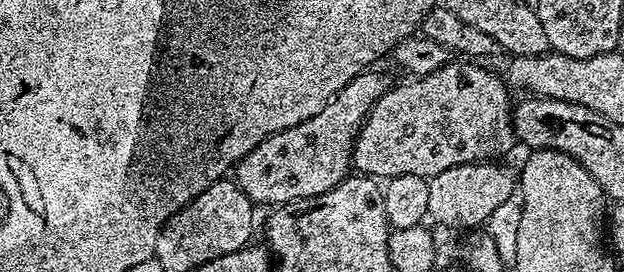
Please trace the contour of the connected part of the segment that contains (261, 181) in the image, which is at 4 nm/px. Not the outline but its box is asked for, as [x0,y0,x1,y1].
[236,69,392,205]

